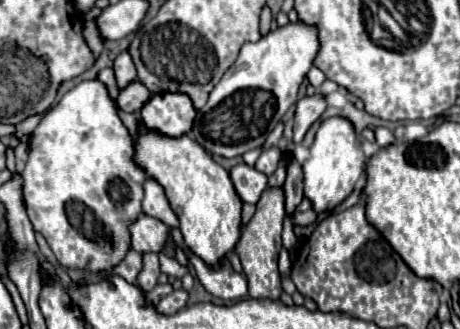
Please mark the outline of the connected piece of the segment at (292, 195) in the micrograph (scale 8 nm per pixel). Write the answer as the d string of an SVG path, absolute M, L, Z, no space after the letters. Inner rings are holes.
M292 158L288 164L288 176L284 182L284 192L286 192L286 216L292 218L296 212L296 206L304 198L302 190L302 166Z

